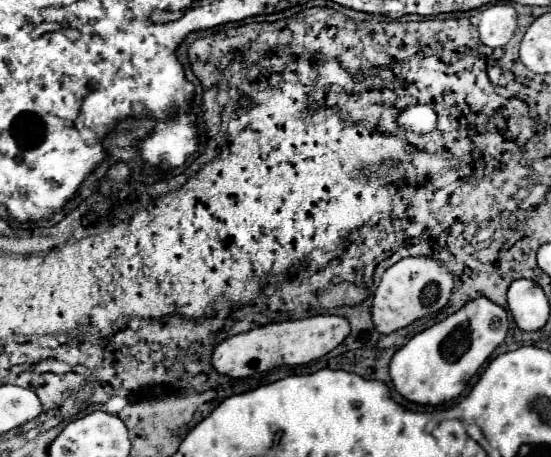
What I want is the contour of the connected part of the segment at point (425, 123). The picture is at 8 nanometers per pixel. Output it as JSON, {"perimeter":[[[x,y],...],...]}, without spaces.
{"perimeter":[[[410,106],[400,112],[398,126],[402,130],[412,130],[416,134],[432,132],[436,126],[436,112],[430,106]]]}

